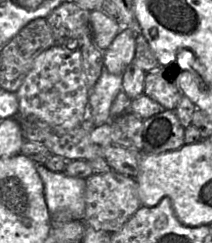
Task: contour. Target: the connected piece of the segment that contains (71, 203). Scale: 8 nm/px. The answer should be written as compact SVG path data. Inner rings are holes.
M36 164L36 171L43 183L50 220L56 213L66 211L72 220L84 222L85 179L52 172L44 164Z

